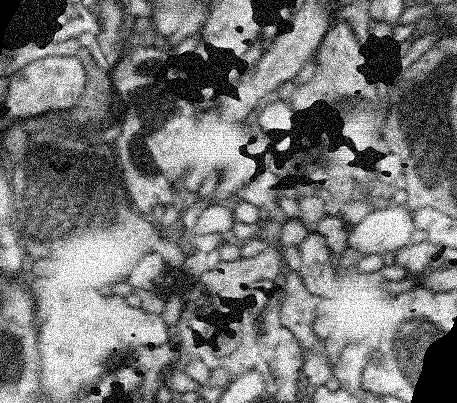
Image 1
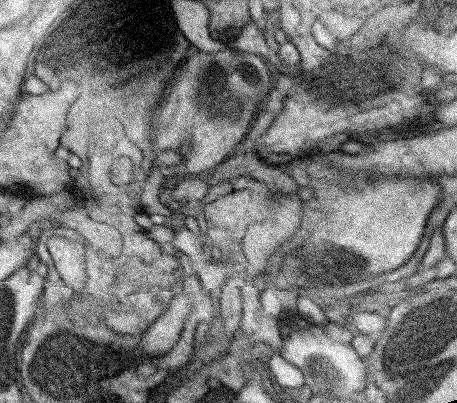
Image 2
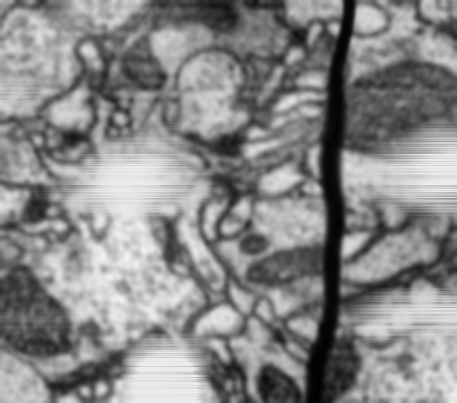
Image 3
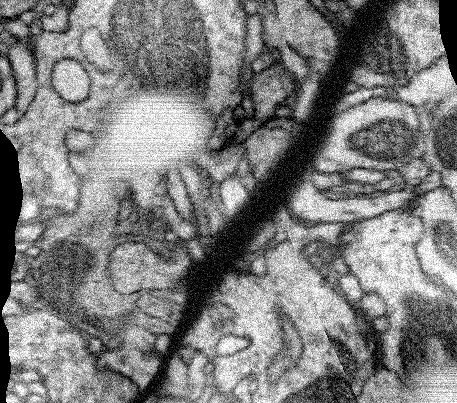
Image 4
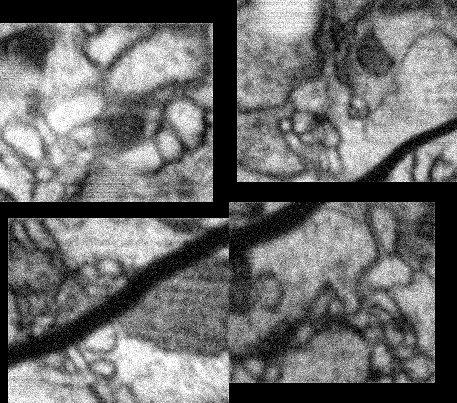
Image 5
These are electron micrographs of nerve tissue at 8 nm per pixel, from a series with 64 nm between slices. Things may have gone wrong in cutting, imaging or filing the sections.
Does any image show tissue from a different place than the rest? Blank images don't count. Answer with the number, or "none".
none

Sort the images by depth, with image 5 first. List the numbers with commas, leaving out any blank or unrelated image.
5, 3, 4, 2, 1

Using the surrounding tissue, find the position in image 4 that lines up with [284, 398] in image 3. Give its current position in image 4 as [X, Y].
[397, 135]

